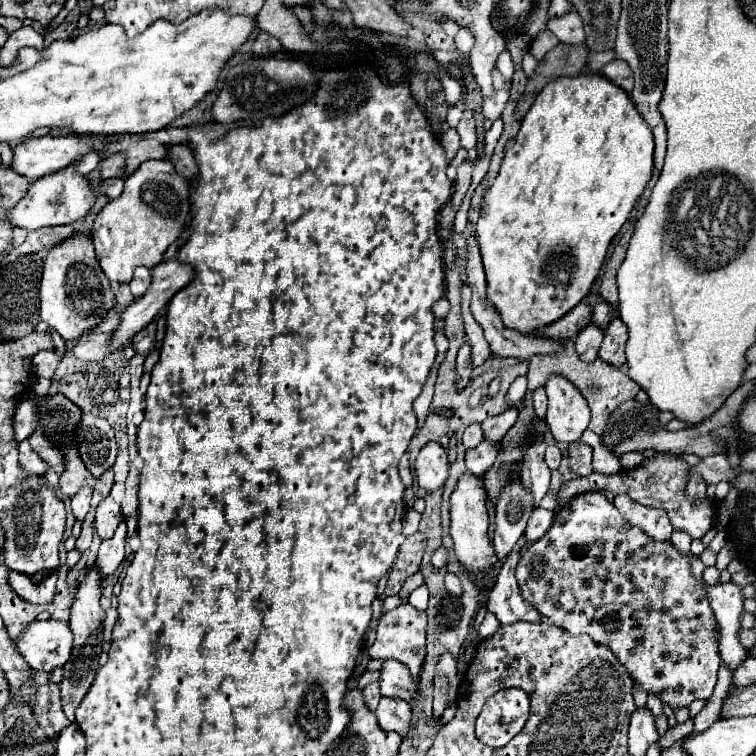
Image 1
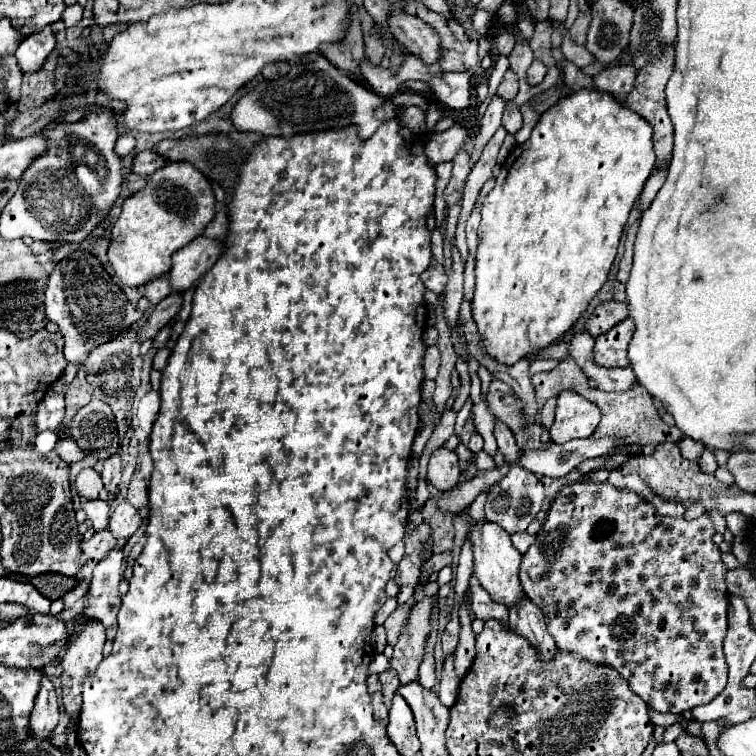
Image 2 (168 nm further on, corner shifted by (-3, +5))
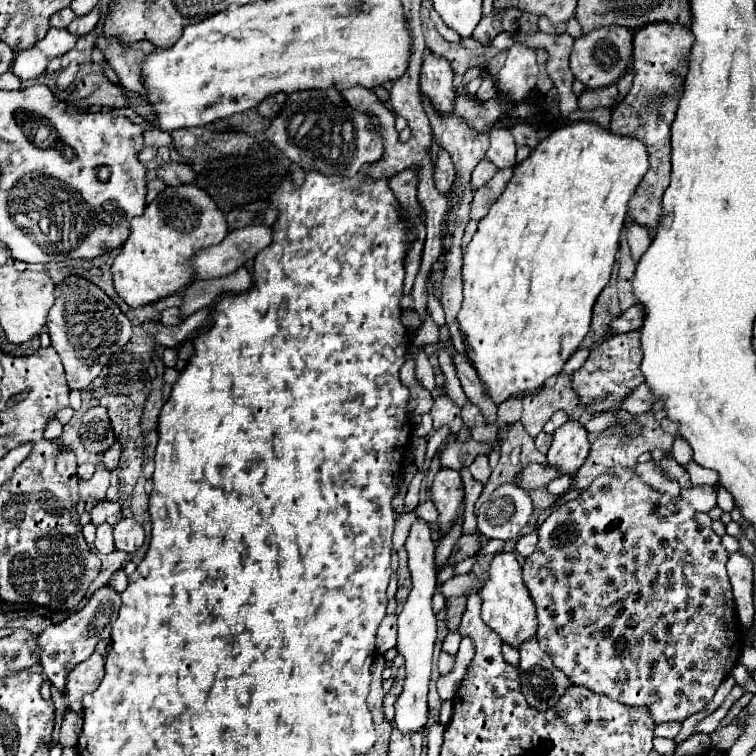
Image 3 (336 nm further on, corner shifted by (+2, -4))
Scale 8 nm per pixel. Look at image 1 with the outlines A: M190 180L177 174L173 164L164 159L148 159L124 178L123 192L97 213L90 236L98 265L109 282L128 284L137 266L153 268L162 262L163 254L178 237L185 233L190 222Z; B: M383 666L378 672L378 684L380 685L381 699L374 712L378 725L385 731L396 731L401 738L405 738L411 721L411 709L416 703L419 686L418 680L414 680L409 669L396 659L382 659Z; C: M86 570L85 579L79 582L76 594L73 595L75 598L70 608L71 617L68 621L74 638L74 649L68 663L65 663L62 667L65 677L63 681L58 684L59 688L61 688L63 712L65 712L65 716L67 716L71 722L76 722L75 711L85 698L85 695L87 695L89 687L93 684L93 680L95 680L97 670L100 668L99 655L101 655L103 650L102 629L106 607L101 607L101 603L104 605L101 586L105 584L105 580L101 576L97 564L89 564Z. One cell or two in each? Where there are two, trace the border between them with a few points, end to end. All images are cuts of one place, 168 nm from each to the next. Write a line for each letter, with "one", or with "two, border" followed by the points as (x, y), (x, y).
A: one
B: two, border (381, 696), (398, 696), (412, 705)
C: one

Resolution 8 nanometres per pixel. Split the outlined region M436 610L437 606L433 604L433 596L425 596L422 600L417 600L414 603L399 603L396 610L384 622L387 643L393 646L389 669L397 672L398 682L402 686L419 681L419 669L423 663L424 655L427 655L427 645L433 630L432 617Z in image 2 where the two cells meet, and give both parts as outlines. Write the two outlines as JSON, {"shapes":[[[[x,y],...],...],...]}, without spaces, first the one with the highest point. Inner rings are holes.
{"shapes":[[[[425,596],[411,603],[408,619],[389,660],[389,669],[397,672],[398,682],[402,686],[419,681],[419,669],[424,655],[427,655],[427,645],[433,630],[432,617],[436,610],[433,596]]],[[[411,603],[398,604],[396,610],[392,612],[386,622],[384,622],[384,628],[387,634],[388,645],[396,645],[398,637],[400,637],[401,629],[404,629],[405,621],[408,619],[408,613],[411,609]]]]}

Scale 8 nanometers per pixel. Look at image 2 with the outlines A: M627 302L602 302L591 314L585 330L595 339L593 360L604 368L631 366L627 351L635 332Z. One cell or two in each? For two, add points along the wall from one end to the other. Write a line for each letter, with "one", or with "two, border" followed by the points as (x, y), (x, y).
A: two, border (628, 318), (622, 319), (595, 339)

